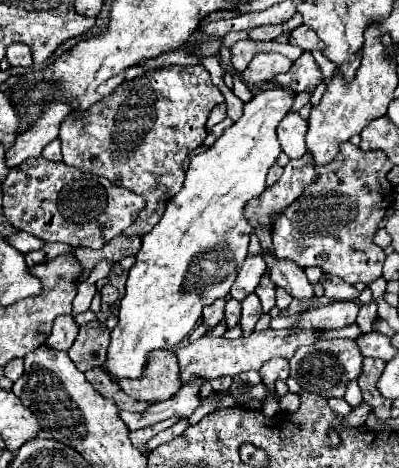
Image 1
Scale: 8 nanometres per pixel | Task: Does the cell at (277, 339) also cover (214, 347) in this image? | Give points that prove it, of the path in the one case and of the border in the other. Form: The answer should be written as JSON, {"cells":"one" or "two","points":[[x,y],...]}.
{"cells":"one","points":[[255,355]]}

